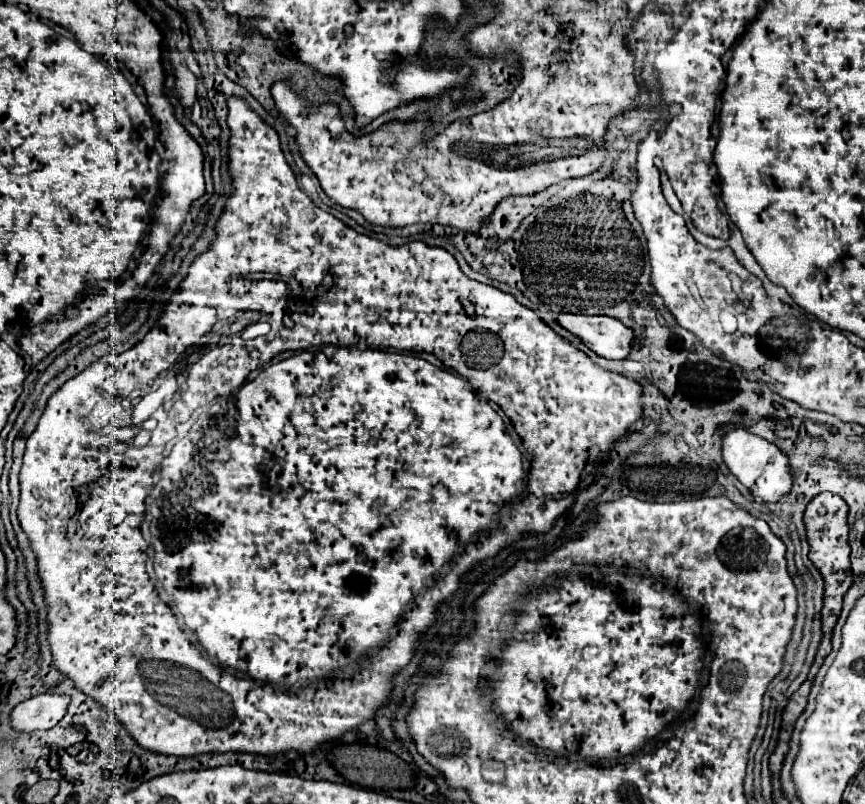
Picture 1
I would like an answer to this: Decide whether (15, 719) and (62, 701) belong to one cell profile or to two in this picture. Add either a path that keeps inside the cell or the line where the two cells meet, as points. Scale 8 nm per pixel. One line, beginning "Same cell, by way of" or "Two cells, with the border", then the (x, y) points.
Same cell, by way of (42, 718)

